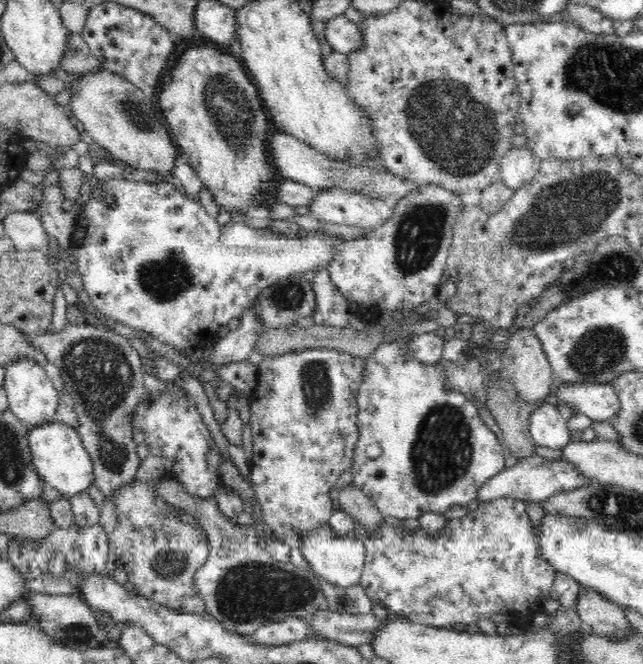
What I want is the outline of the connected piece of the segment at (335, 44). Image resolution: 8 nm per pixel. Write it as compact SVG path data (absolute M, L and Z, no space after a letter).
M343 14L326 21L324 34L332 49L345 55L362 46L362 33Z

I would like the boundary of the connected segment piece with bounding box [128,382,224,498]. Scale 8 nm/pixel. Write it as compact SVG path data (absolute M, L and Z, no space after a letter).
M172 382L172 387L166 386L166 390L159 391L159 395L153 398L152 392L144 388L142 400L136 404L134 412L130 412L128 417L132 423L132 430L140 431L144 435L144 443L150 454L171 462L167 476L176 479L182 489L192 496L215 496L222 480L218 468L224 461L224 456L202 421L202 415L193 406L184 389Z

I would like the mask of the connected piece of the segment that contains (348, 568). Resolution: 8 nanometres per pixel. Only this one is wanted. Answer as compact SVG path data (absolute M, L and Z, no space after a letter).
M328 525L309 532L303 540L301 551L314 574L339 588L358 586L365 565L365 548L359 533L341 537L336 535Z

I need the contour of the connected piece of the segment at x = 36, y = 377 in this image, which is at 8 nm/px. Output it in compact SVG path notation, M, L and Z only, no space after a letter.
M27 356L14 358L4 368L4 382L1 387L6 391L10 411L28 426L56 421L56 410L58 410L60 396L48 378L45 368Z

